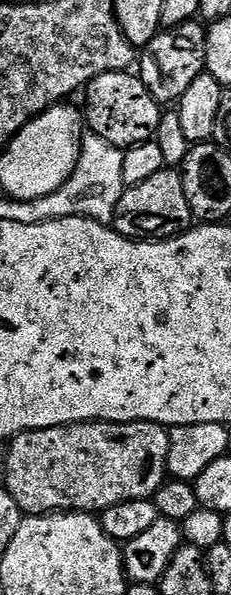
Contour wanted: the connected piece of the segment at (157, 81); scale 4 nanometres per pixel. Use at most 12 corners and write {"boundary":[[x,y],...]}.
{"boundary":[[201,21],[163,29],[137,73],[159,104],[177,104],[207,73]]}

